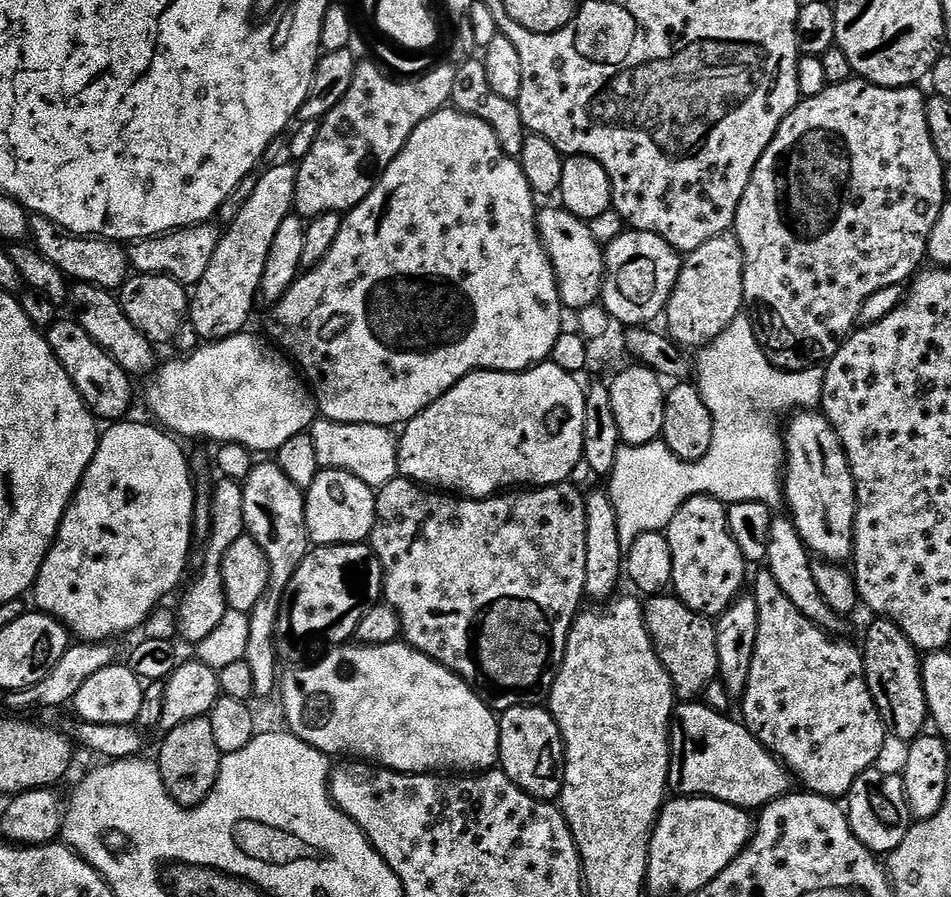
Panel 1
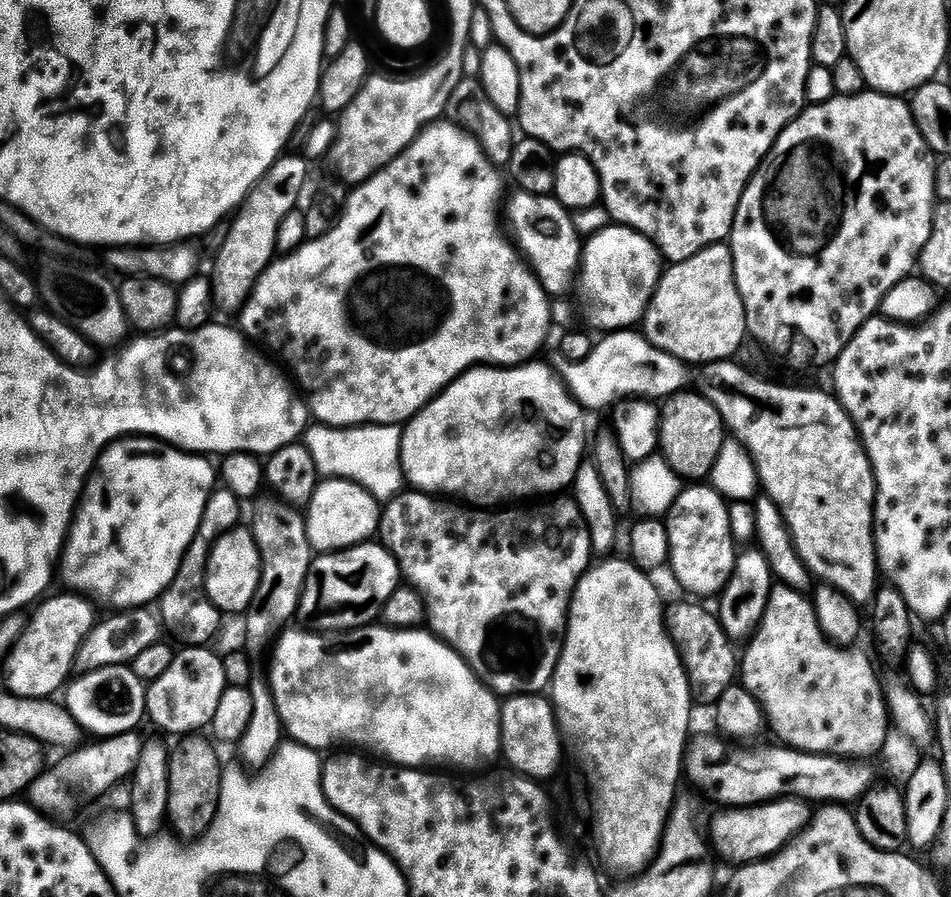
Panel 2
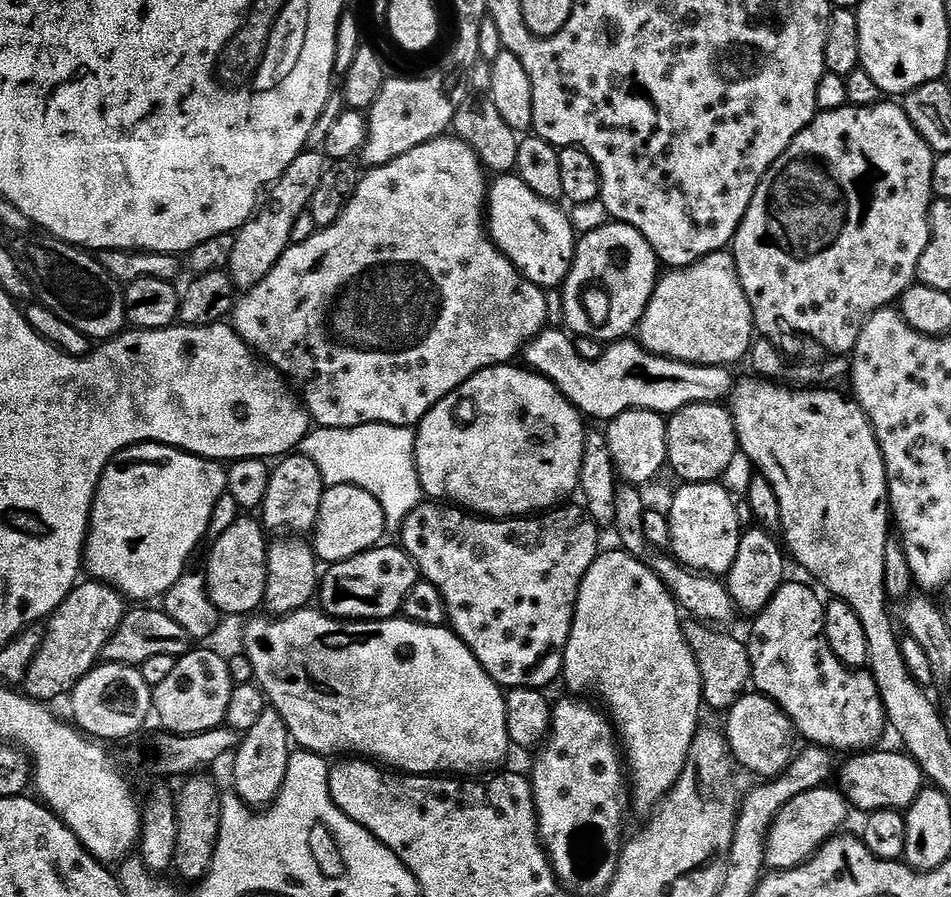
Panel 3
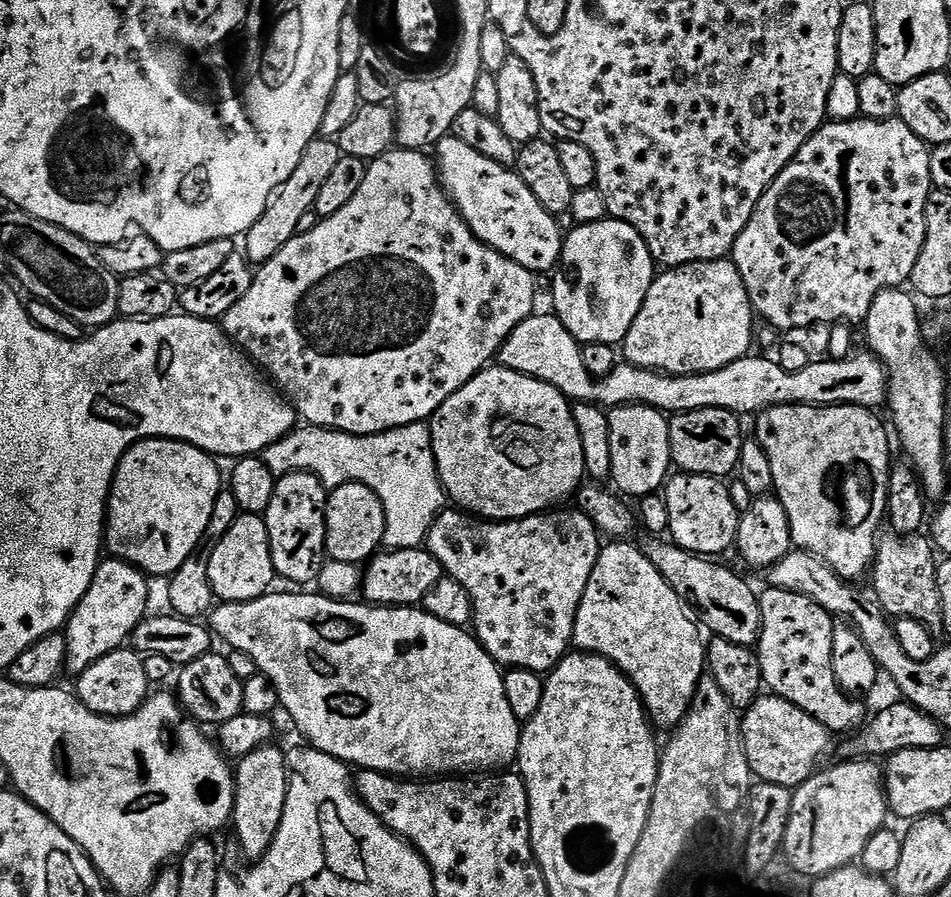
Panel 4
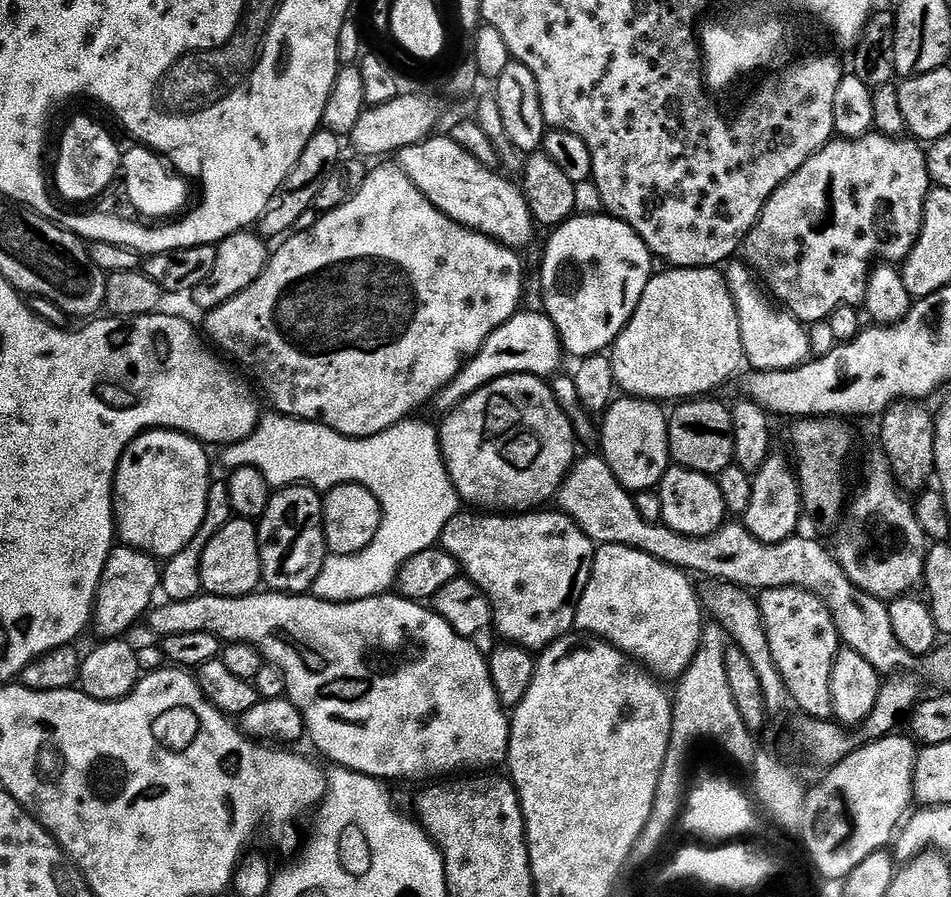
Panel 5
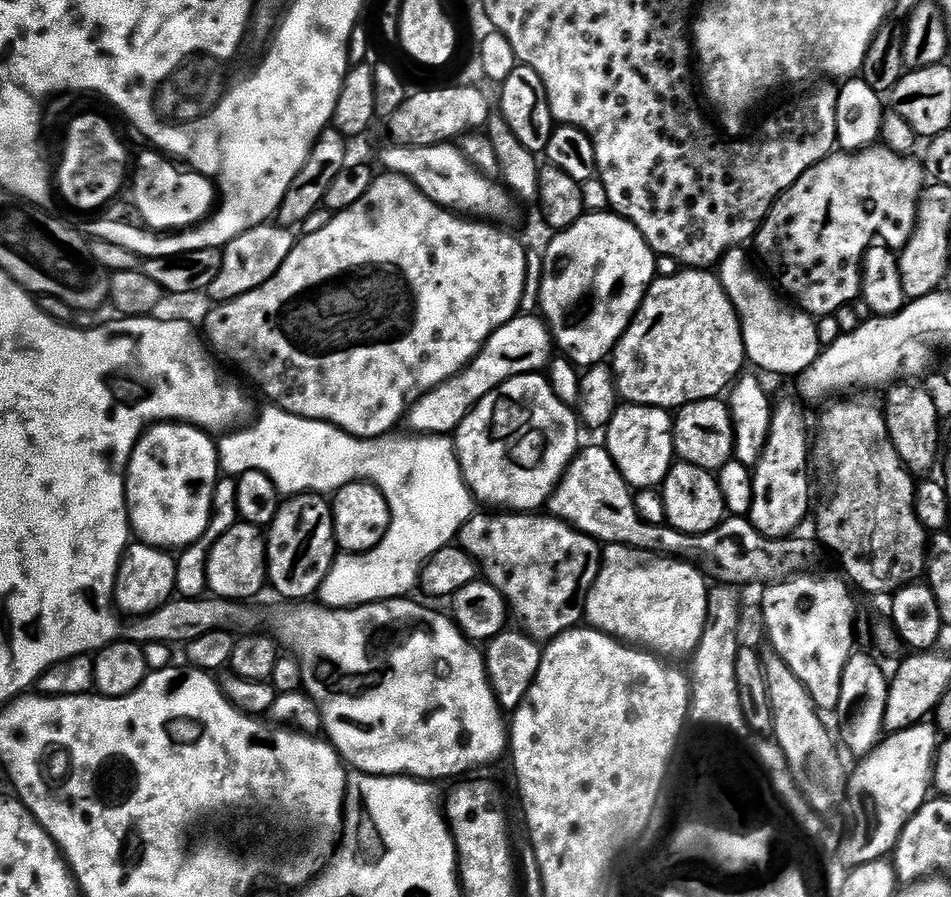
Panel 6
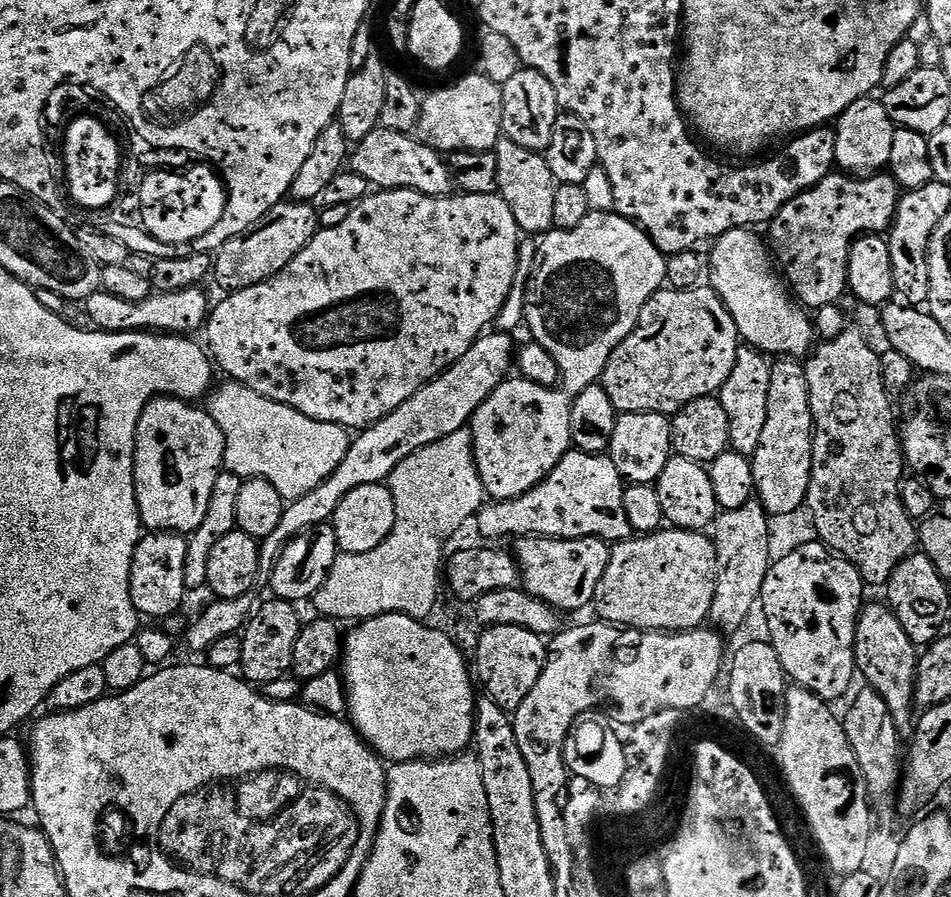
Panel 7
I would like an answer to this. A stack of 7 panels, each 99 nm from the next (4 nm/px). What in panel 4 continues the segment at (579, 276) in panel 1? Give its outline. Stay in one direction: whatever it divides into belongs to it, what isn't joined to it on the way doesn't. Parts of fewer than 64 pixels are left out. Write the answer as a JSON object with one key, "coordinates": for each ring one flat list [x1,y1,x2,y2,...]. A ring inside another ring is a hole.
{"coordinates":[[454,135,443,136,434,145,434,163,438,169,438,179,441,188,448,194,449,200,456,205,460,216,468,224,468,228,484,244,489,244,495,252,500,252,506,258,518,262,527,272,541,274,551,273,559,265,560,251,564,245,564,236,560,232,561,221,530,194,530,186,522,182,522,178,514,170,503,168,498,162,478,154,471,146,466,146]]}

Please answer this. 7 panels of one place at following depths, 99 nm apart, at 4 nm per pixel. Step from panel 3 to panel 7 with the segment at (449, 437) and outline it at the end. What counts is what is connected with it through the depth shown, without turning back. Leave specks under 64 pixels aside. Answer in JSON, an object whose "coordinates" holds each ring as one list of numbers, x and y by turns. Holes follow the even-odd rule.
{"coordinates":[[509,378,488,395,486,402,470,421,472,449,476,455,476,469,484,483,485,493,493,501,513,500,538,482,542,482,558,466,560,459,573,447,571,408,573,401,567,396,556,396,556,388,543,388,533,380]]}

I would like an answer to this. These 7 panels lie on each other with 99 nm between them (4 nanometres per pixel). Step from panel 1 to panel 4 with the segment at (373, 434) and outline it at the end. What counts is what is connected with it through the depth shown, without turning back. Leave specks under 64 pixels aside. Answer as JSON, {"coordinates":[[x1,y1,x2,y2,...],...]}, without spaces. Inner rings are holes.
{"coordinates":[[427,423,391,428,389,432,379,432,373,436,352,436,348,432,332,432,329,428,300,426,264,449,262,458,277,478,286,476,289,472,306,471,312,472,325,486,365,484,367,488,374,490,386,514,383,547,388,550,421,547,428,539,432,523,446,504,444,487,440,485,436,459,432,453,432,429]]}

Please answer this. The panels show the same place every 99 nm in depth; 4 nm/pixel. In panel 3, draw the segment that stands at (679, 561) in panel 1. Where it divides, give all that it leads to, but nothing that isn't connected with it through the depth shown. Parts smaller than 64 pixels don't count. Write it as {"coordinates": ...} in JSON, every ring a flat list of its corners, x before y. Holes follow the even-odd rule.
{"coordinates":[[723,483,685,484,672,496,672,505,666,508,670,522,670,552,693,572,702,572,717,578,727,577,737,557,742,525,736,512,734,496]]}

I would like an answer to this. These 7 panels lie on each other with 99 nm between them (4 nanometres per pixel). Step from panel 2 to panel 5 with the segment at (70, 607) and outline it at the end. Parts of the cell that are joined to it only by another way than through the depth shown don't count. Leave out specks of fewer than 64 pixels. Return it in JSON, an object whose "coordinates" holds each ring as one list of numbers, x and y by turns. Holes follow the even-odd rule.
{"coordinates":[[113,547,96,591,94,632,96,628,101,641,123,637,128,634,124,632,130,631,143,618,144,611,151,606,156,592,158,596,161,575,161,565,145,552,140,552,136,548]]}

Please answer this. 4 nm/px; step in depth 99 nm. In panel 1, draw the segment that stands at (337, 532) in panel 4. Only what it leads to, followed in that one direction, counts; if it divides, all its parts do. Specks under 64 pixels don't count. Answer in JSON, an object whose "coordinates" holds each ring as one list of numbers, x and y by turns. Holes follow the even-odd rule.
{"coordinates":[[325,468,314,478,304,497,305,526,313,545,363,544,378,523,378,496,374,489,354,474,340,468]]}

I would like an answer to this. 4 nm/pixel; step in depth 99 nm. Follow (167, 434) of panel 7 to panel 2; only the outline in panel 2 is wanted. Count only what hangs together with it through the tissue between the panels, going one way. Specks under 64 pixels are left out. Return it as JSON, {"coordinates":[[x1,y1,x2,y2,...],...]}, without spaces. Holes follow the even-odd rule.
{"coordinates":[[129,436,109,444,84,486,84,495,64,541,58,576,64,579,68,587,65,589,97,605,109,604,112,610,142,608,159,601,170,582,174,582,182,558,198,534,206,502,217,487,218,472,208,460,211,459,147,436]]}

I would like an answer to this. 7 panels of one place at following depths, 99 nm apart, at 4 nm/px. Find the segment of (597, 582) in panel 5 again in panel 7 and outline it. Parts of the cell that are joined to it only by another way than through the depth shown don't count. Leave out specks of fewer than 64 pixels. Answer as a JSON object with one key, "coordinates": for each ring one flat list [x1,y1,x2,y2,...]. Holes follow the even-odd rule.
{"coordinates":[[668,526,659,532,640,534,611,545,610,562,602,582,598,582,594,609,601,621,613,626,621,624,644,632,690,632,711,617,715,589,716,545,711,535]]}

